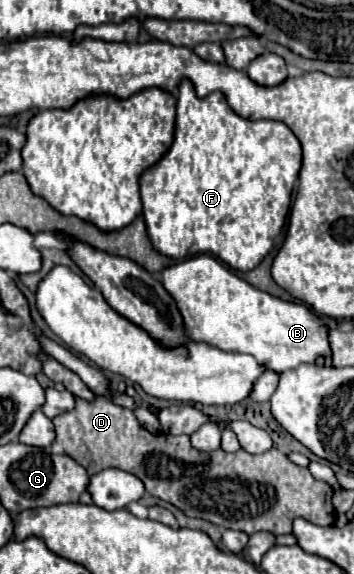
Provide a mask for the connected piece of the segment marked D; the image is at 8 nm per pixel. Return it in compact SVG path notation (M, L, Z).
M95 394L93 402L87 402L75 396L75 408L65 412L53 420L55 440L51 442L51 452L65 454L81 464L89 476L105 470L119 468L133 476L137 476L147 492L155 498L171 502L187 516L203 518L207 522L215 522L221 528L241 530L245 534L255 532L273 532L273 534L291 534L293 518L305 518L317 526L331 526L335 522L335 508L331 504L333 488L327 482L315 480L311 472L303 466L293 464L287 454L281 450L267 450L263 454L249 454L245 450L237 450L235 454L227 454L225 450L201 452L195 450L189 442L189 436L173 436L173 434L151 434L147 428L139 424L135 414L129 408L117 406L109 394Z

